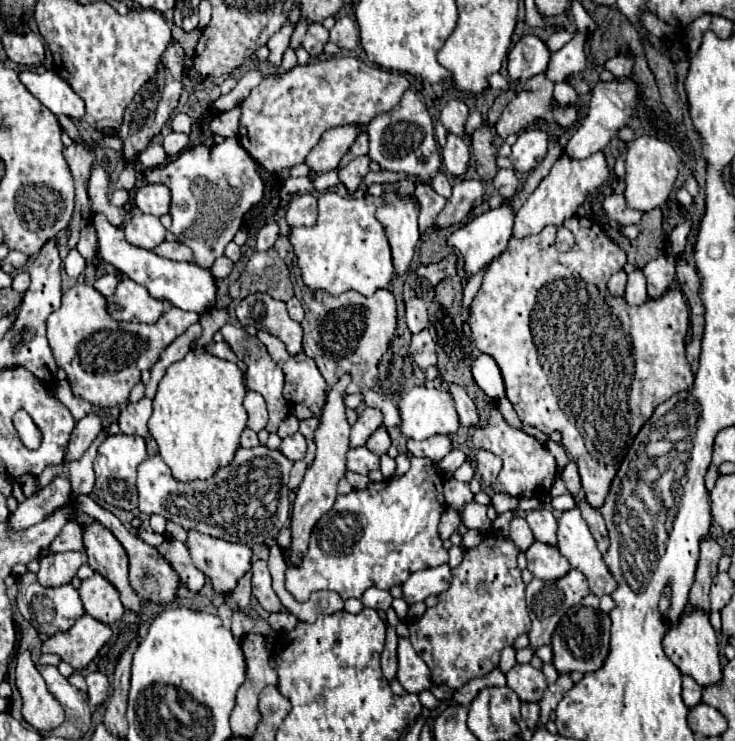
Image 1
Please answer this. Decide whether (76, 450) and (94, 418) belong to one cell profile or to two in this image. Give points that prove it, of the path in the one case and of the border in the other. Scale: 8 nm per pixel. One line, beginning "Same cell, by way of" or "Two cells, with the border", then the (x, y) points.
Same cell, by way of (81, 434)

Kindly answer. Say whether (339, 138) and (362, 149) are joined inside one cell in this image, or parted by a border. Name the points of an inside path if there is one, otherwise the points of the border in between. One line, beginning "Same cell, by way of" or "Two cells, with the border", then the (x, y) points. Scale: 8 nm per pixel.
Two cells, with the border (348, 152), (350, 150), (350, 147), (352, 146), (352, 143), (358, 138), (358, 135), (361, 133), (362, 129)

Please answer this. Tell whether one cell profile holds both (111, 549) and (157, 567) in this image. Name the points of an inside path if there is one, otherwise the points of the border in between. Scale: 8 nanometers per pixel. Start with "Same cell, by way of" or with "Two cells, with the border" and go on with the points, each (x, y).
Two cells, with the border (96, 522), (100, 522), (106, 529), (109, 529), (126, 550), (129, 559), (130, 585), (145, 601)

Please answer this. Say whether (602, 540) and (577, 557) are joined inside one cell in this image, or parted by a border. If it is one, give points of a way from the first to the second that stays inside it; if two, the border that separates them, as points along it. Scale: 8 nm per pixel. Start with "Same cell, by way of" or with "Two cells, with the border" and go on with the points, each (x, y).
Two cells, with the border (586, 499), (578, 501), (578, 509), (581, 516), (586, 520), (590, 533), (592, 533), (596, 540), (598, 549), (603, 554)

